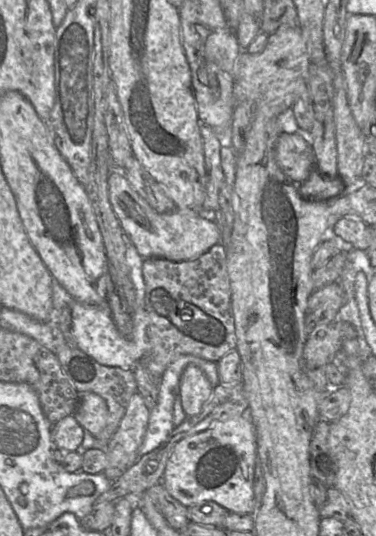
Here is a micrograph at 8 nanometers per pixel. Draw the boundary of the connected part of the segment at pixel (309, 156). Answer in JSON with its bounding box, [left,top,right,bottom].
[275,132,314,182]

